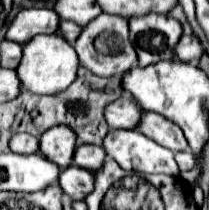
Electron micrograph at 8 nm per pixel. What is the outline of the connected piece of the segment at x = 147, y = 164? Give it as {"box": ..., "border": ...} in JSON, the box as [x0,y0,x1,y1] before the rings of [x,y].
{"box":[104,129,178,177],"border":[[[116,129],[108,131],[104,137],[104,151],[112,157],[122,169],[134,169],[144,175],[148,173],[164,173],[176,177],[178,165],[174,161],[174,153],[136,129]]]}

